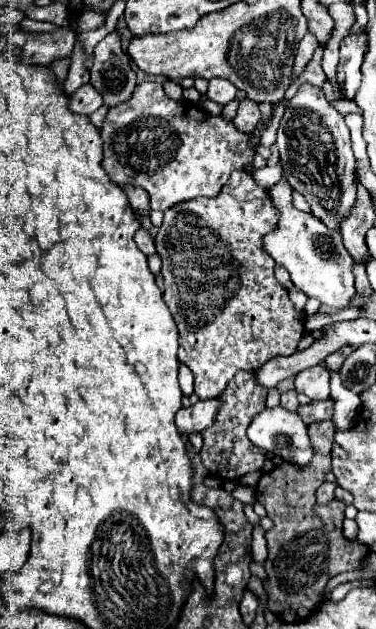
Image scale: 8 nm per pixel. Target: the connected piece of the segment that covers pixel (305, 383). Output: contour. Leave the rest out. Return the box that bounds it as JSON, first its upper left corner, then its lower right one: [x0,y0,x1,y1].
[295,365,329,399]

